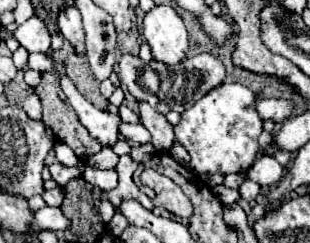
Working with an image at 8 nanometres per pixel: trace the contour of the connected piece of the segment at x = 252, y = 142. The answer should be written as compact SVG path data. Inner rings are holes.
M225 82L197 100L193 108L181 114L181 122L175 126L175 142L189 152L189 168L193 172L231 174L243 172L255 162L259 152L257 138L263 132L263 120L255 112L253 104L255 94L249 88Z

